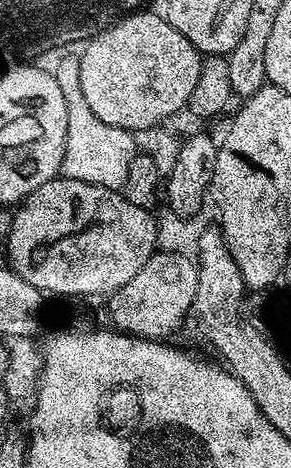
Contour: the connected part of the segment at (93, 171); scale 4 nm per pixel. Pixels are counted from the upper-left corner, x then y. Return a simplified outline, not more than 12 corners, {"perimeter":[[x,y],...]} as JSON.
{"perimeter":[[79,61],[53,67],[65,93],[62,174],[121,189],[136,136],[82,96]]}

